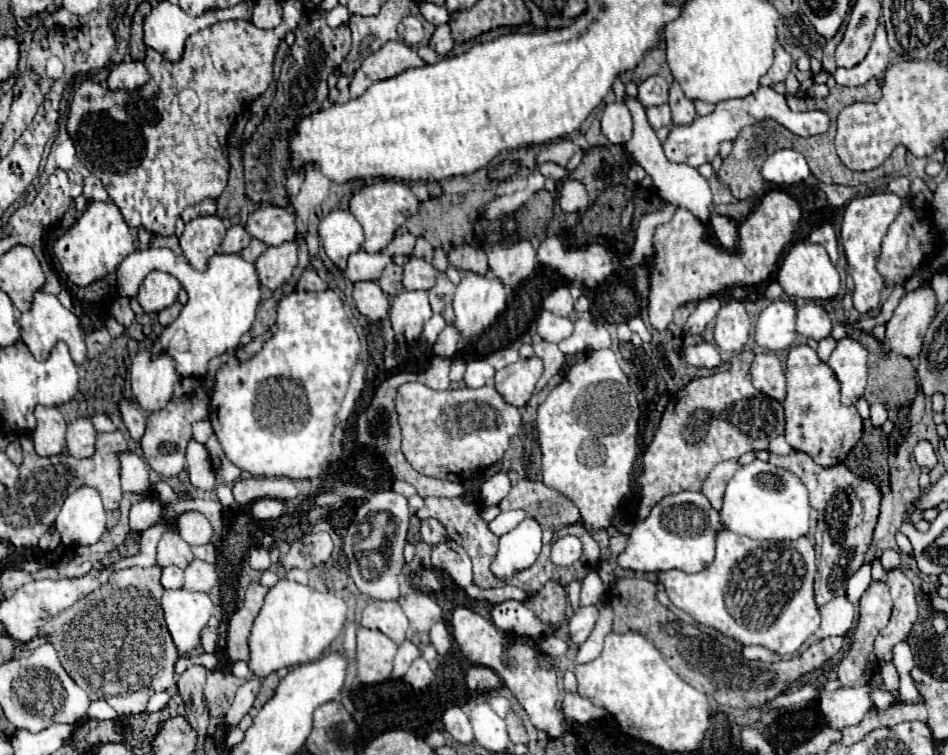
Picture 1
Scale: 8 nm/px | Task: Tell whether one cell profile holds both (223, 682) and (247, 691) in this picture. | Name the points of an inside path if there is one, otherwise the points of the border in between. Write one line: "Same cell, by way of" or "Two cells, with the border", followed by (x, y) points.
Two cells, with the border (221, 724), (222, 718), (233, 704), (237, 689), (248, 680)

